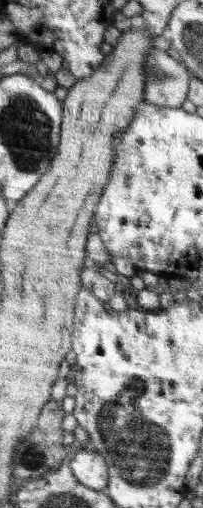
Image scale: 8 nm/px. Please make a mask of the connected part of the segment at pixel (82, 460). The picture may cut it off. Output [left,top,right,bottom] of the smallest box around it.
[67,447,109,490]

